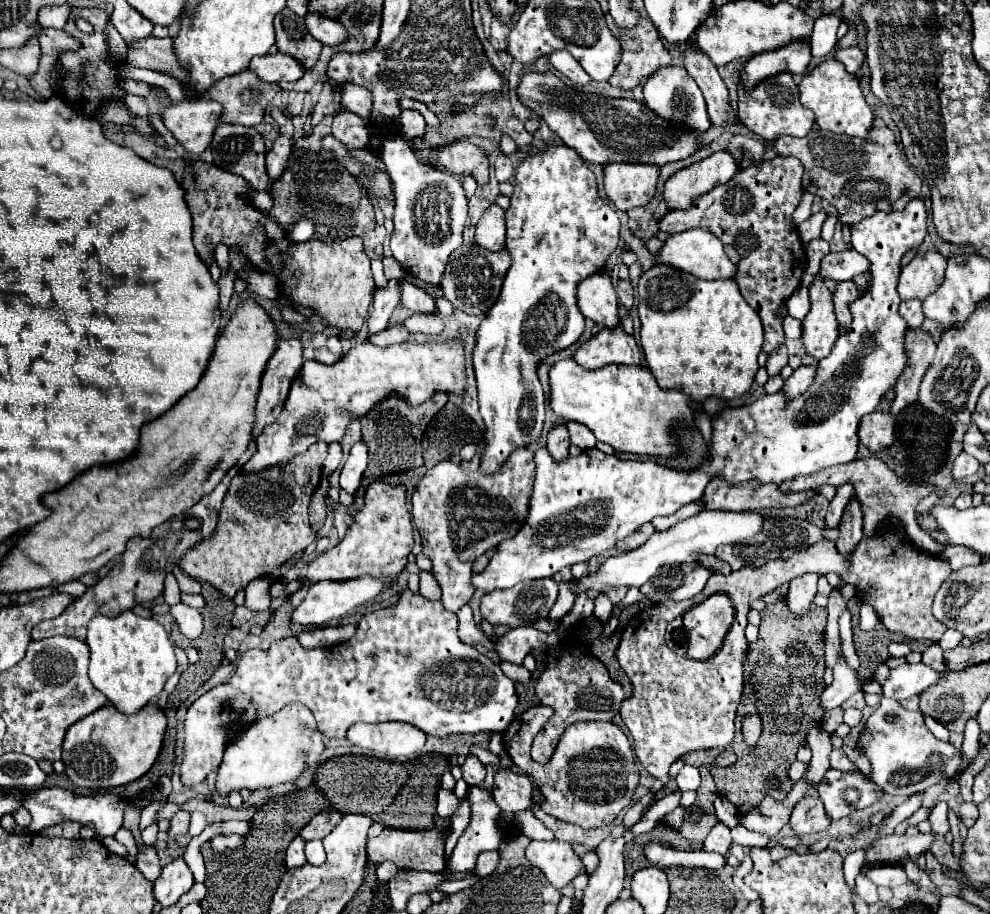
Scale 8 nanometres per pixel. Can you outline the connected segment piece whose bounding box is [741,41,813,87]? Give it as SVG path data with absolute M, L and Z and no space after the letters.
M791 41L789 45L783 45L781 49L773 49L773 51L767 51L767 53L759 53L755 57L751 57L745 65L743 65L743 71L741 71L741 81L747 83L747 87L753 87L757 85L761 79L765 77L773 77L781 71L789 71L793 75L801 75L809 61L811 61L811 43L809 41Z

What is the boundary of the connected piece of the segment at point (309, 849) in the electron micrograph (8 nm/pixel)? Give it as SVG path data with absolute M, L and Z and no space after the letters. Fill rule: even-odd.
M307 841L305 843L305 857L311 865L323 865L325 861L325 849L321 841Z

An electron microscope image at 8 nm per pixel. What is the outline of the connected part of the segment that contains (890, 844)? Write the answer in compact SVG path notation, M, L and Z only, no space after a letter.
M917 833L915 837L907 835L891 835L885 839L879 839L871 851L867 853L869 863L901 863L903 859L917 859L921 853L929 851L933 845L935 835L933 833Z

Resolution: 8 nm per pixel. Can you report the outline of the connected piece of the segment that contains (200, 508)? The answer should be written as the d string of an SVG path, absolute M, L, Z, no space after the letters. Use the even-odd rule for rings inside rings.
M251 443L247 447L247 451L243 453L243 457L239 459L239 463L223 477L223 481L209 493L205 495L197 505L195 505L195 515L203 515L201 519L201 527L199 529L187 529L183 525L183 519L171 519L163 525L159 525L157 529L151 531L149 537L135 537L133 541L127 543L127 549L125 553L121 555L121 559L115 563L115 567L93 587L89 587L85 591L85 595L81 597L75 597L71 601L71 605L67 605L67 609L55 617L55 619L49 619L49 621L43 621L39 625L35 625L33 629L33 639L45 639L45 637L55 637L55 635L67 635L67 637L75 637L79 641L85 641L85 635L87 635L87 625L93 617L97 615L105 615L105 617L117 617L125 611L131 611L133 607L137 605L143 605L143 603L149 603L149 601L155 601L161 593L163 593L163 587L165 587L165 575L173 573L173 567L175 563L181 561L181 557L195 545L199 543L201 539L209 537L213 531L215 531L215 525L217 525L217 515L219 515L219 509L221 509L221 501L229 489L229 483L231 479L239 473L241 465L245 465L251 455L255 453L255 443Z

